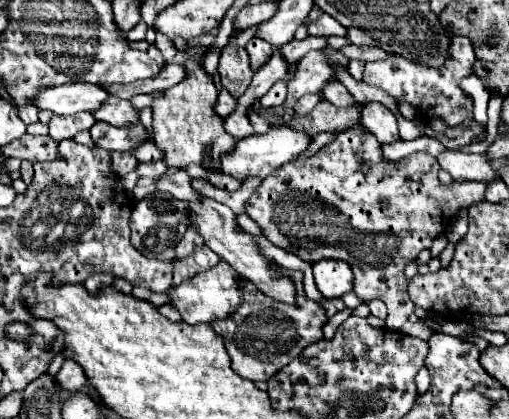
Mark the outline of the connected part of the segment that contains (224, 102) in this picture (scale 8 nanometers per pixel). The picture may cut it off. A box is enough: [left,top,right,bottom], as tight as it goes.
[216,89,236,117]

